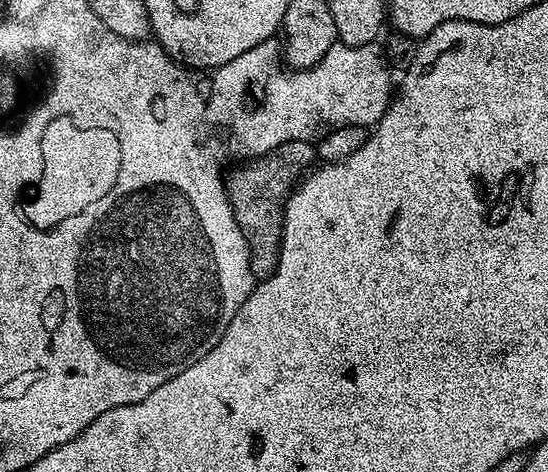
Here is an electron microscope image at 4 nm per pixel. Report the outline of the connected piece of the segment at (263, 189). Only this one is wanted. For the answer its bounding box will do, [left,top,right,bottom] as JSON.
[225,140,315,279]

